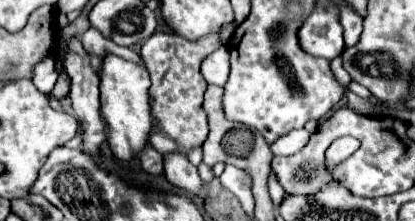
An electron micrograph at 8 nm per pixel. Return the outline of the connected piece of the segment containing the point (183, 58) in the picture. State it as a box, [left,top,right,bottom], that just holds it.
[140,33,221,155]

